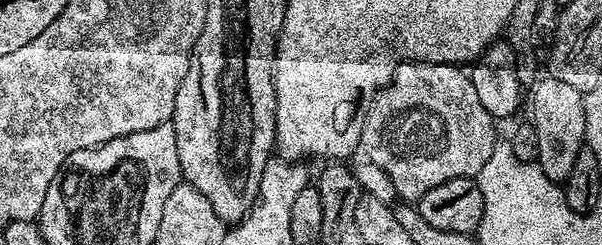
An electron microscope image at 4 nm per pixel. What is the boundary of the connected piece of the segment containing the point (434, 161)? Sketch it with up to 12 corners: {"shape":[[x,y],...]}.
{"shape":[[401,62],[360,149],[416,203],[499,134],[460,65]]}

